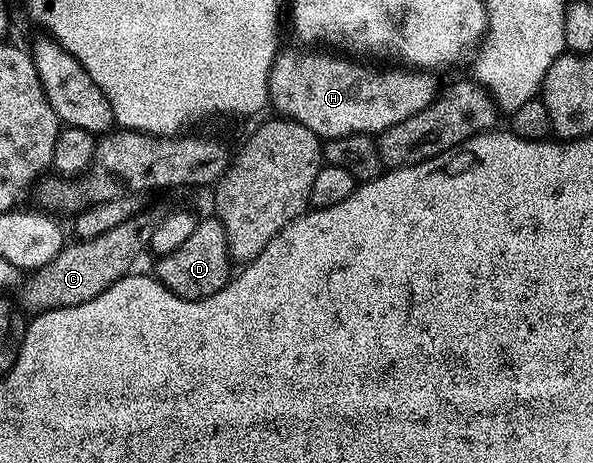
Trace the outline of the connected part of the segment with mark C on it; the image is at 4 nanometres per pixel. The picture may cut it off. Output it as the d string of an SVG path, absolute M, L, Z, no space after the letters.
M139 215L120 223L120 227L112 227L104 231L104 235L96 235L87 241L75 240L75 245L63 244L56 259L52 259L52 263L33 270L27 276L30 278L27 281L25 278L17 286L17 304L27 314L37 315L47 313L50 309L63 309L88 303L88 299L96 299L100 291L104 291L112 283L127 276L135 268L133 265L138 252L141 249L145 250L150 244L151 228L151 218Z

